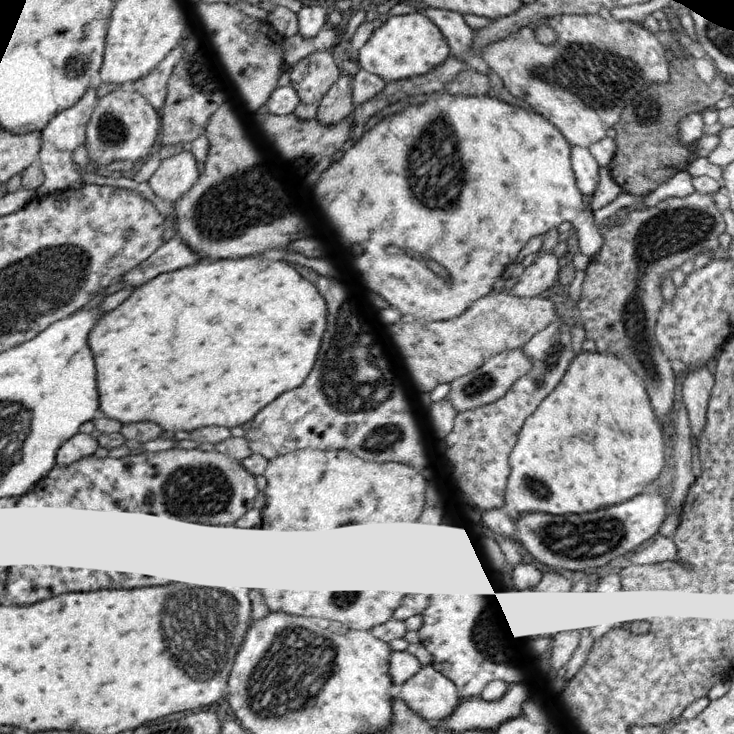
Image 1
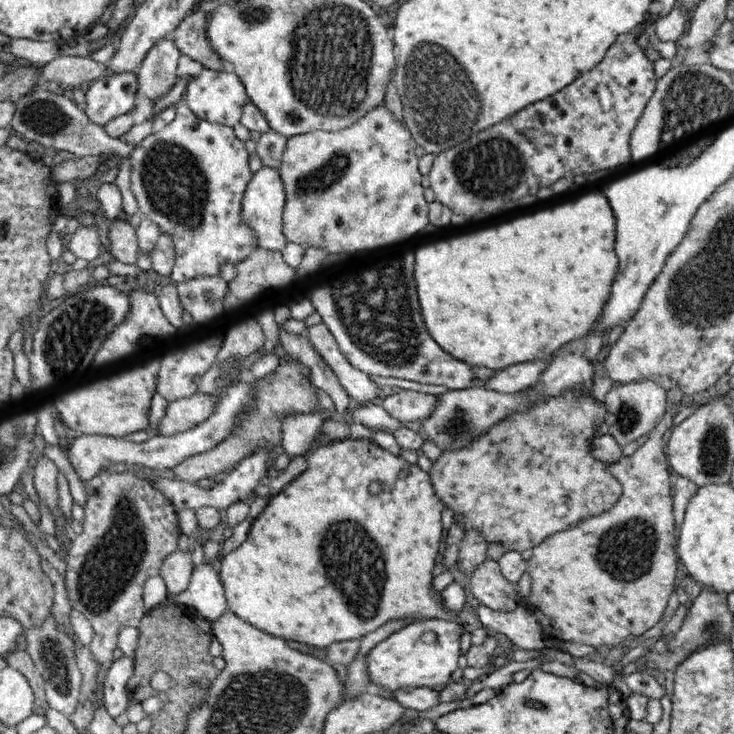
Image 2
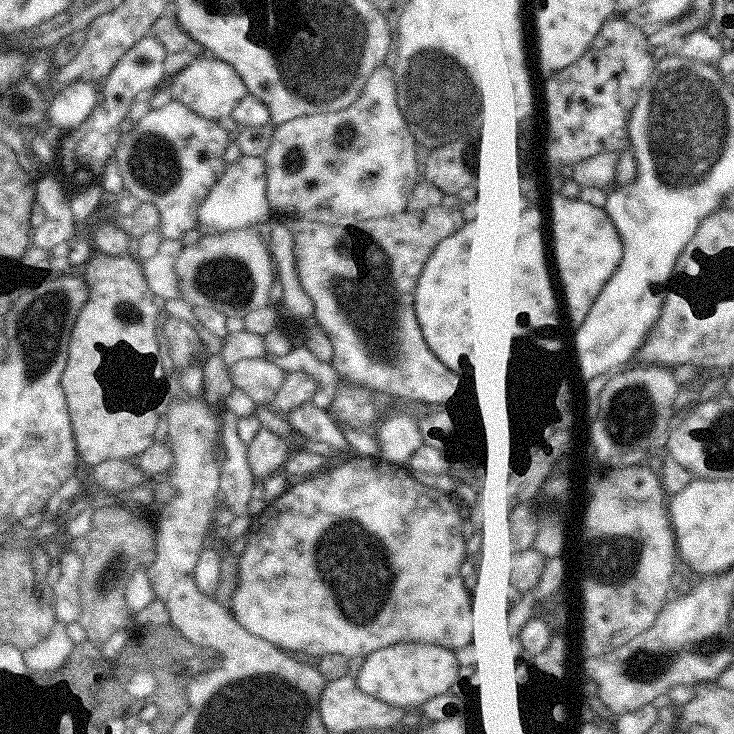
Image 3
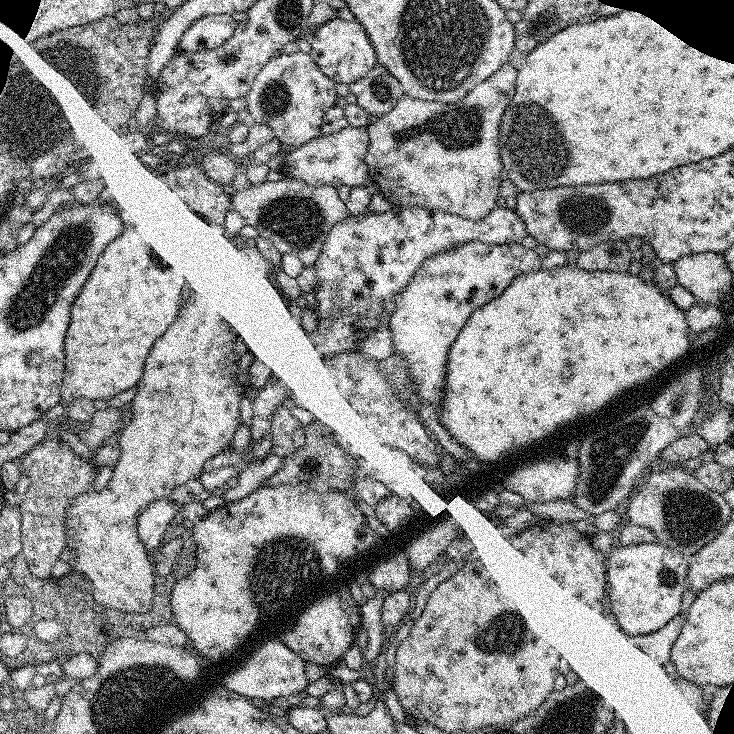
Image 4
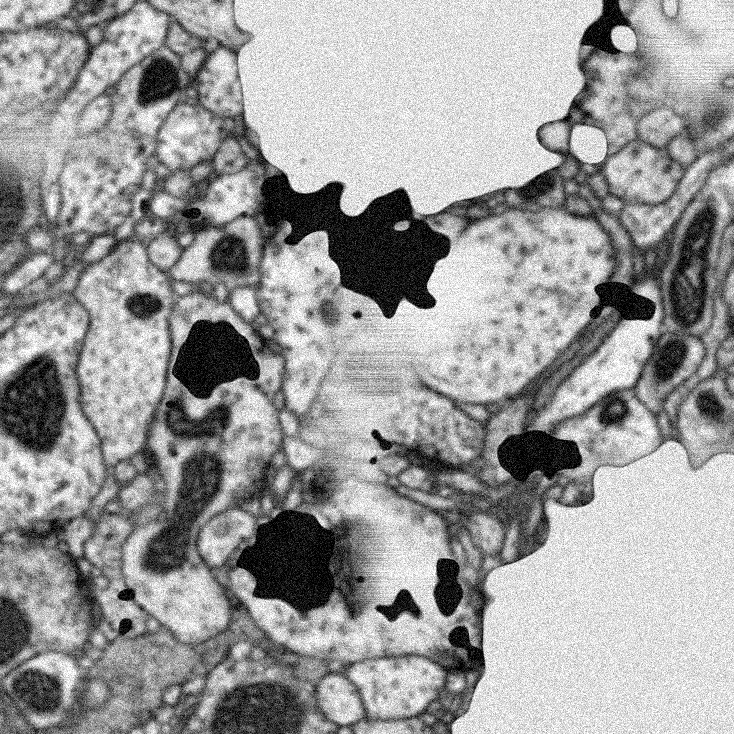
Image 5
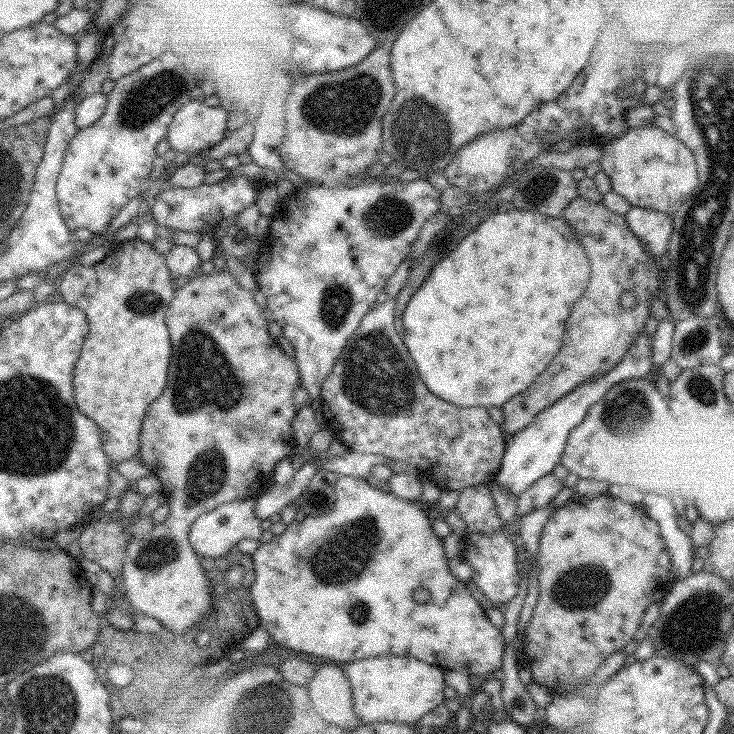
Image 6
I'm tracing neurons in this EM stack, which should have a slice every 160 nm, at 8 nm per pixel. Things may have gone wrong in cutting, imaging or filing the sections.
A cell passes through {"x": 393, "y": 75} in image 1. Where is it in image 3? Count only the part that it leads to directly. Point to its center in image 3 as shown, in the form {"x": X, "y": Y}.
{"x": 405, "y": 675}

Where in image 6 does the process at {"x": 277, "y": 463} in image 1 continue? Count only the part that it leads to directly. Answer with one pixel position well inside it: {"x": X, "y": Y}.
{"x": 335, "y": 121}

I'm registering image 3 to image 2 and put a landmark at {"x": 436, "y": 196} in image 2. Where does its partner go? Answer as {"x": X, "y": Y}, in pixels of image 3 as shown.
{"x": 427, "y": 177}

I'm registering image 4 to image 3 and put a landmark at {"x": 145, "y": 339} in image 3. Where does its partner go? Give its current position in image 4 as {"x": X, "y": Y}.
{"x": 165, "y": 293}

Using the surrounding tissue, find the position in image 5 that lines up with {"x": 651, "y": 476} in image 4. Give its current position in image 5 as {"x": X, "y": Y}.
{"x": 688, "y": 405}

